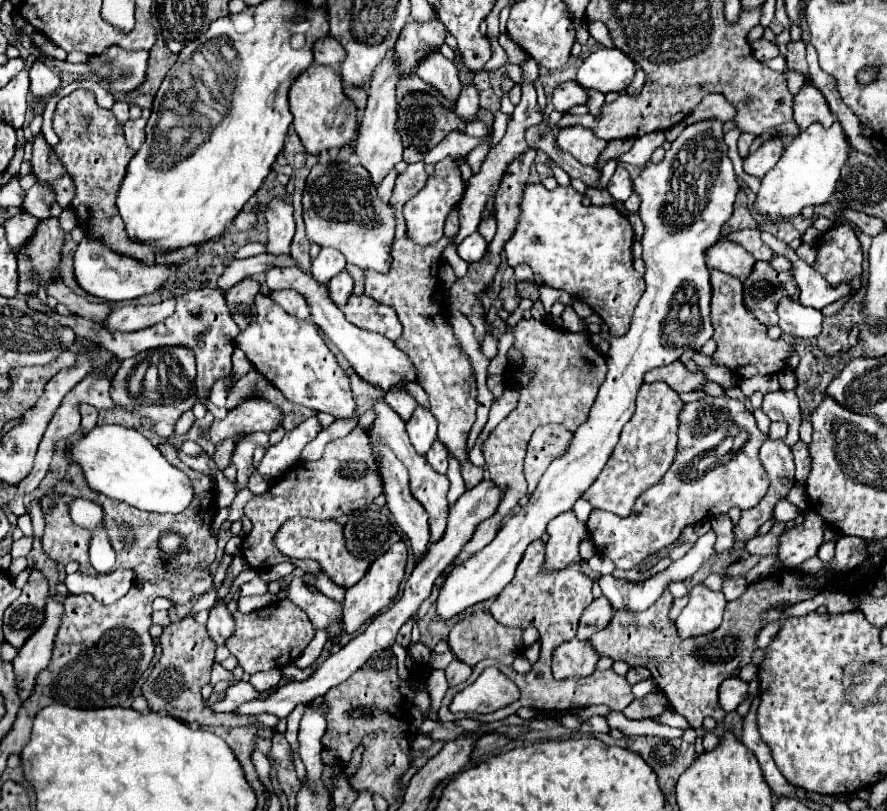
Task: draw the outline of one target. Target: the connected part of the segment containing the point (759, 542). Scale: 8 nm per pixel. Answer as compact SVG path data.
M774 523L768 533L752 537L752 539L746 543L746 549L748 549L752 555L758 555L758 557L776 555L776 553L778 553L776 539L778 539L778 535L780 535L782 529L784 529L784 523Z

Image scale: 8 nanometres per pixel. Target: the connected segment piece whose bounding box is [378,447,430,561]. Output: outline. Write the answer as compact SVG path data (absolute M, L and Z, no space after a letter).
M382 447L382 453L384 453L384 463L378 465L380 467L380 473L382 473L382 479L384 479L384 495L388 499L388 509L392 511L398 527L404 531L404 535L408 537L410 541L410 547L412 547L412 555L414 559L422 559L426 557L428 553L428 547L430 547L430 525L428 525L428 513L426 509L412 497L410 489L408 489L408 471L404 467L404 463L400 459L396 459L388 447Z

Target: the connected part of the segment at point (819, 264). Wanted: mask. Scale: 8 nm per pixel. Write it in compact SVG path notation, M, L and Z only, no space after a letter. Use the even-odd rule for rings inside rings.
M850 223L834 225L826 233L822 233L816 243L816 251L818 251L818 257L812 267L833 287L842 281L854 279L858 273L862 273L862 247L860 247L860 241L858 241L854 227Z

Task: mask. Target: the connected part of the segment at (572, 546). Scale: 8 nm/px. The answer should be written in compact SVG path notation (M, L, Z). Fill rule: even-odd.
M566 511L564 515L552 519L546 531L550 533L550 541L546 543L544 571L560 571L580 561L578 545L588 535L588 531L572 511Z

